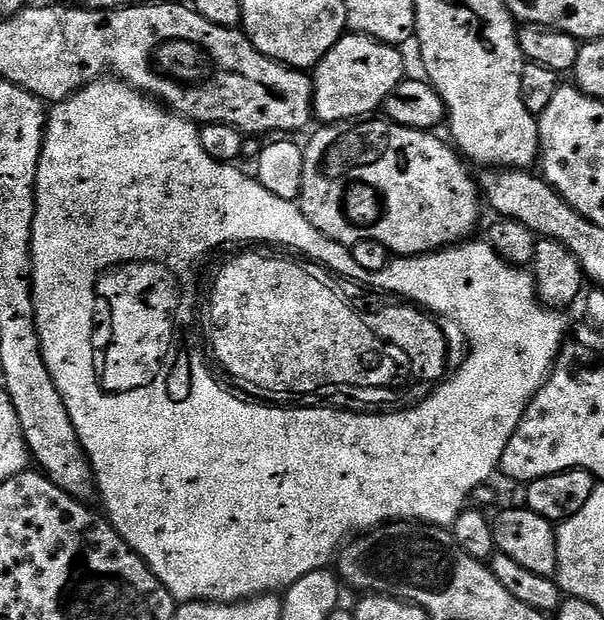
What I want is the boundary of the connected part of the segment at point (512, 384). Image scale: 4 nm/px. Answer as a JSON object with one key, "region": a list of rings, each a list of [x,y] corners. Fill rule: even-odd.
{"region":[[[101,78],[71,96],[69,100],[59,101],[53,108],[56,109],[53,112],[51,109],[46,120],[44,153],[40,156],[36,175],[36,213],[32,227],[32,301],[36,307],[40,349],[44,352],[44,361],[62,398],[70,401],[72,421],[80,433],[80,445],[88,455],[88,463],[92,465],[94,488],[98,496],[104,499],[103,511],[107,519],[116,533],[147,562],[169,594],[178,602],[203,600],[206,604],[239,604],[242,600],[253,600],[256,596],[283,593],[292,584],[306,578],[306,574],[327,569],[331,565],[328,563],[337,559],[346,541],[357,534],[367,534],[393,522],[419,522],[433,524],[435,528],[451,529],[460,513],[465,511],[467,504],[464,503],[471,501],[476,489],[485,487],[492,475],[497,475],[500,459],[514,430],[518,430],[535,396],[548,385],[552,369],[556,367],[569,335],[568,320],[564,317],[567,315],[563,311],[549,308],[540,299],[535,275],[523,267],[509,264],[484,238],[472,238],[467,242],[453,244],[450,248],[441,248],[439,252],[428,252],[425,256],[392,258],[386,267],[377,272],[362,270],[362,266],[354,262],[351,251],[345,245],[334,242],[312,225],[306,214],[302,214],[297,201],[270,194],[270,190],[266,190],[266,186],[262,186],[259,180],[249,173],[248,177],[246,173],[239,172],[235,163],[223,164],[210,158],[210,154],[206,154],[206,146],[202,146],[200,128],[193,121],[187,120],[185,116],[177,116],[171,108],[144,95],[131,84],[125,84],[119,78]],[[224,240],[280,240],[282,247],[293,248],[304,256],[313,256],[318,263],[325,264],[330,271],[337,272],[348,280],[357,280],[358,283],[369,284],[380,292],[389,292],[392,298],[411,302],[437,317],[445,316],[464,331],[464,336],[468,339],[468,357],[456,373],[452,372],[447,379],[435,385],[432,392],[420,403],[403,410],[385,410],[370,416],[361,416],[359,412],[338,414],[333,408],[267,408],[264,405],[267,403],[264,402],[247,404],[234,393],[224,392],[222,385],[216,384],[207,362],[204,361],[205,349],[202,344],[192,344],[192,340],[184,340],[184,360],[176,360],[176,372],[164,372],[164,376],[156,380],[156,404],[152,404],[152,408],[148,408],[148,400],[144,400],[144,404],[140,404],[140,400],[108,400],[108,396],[100,396],[100,388],[96,388],[96,384],[84,384],[84,368],[90,368],[90,362],[98,350],[98,340],[89,340],[91,322],[102,308],[118,310],[120,374],[110,374],[108,386],[118,388],[120,392],[124,388],[142,386],[156,376],[168,348],[168,340],[172,338],[176,314],[186,314],[190,308],[198,308],[200,267],[204,264],[204,256],[210,250],[222,247]]]}

